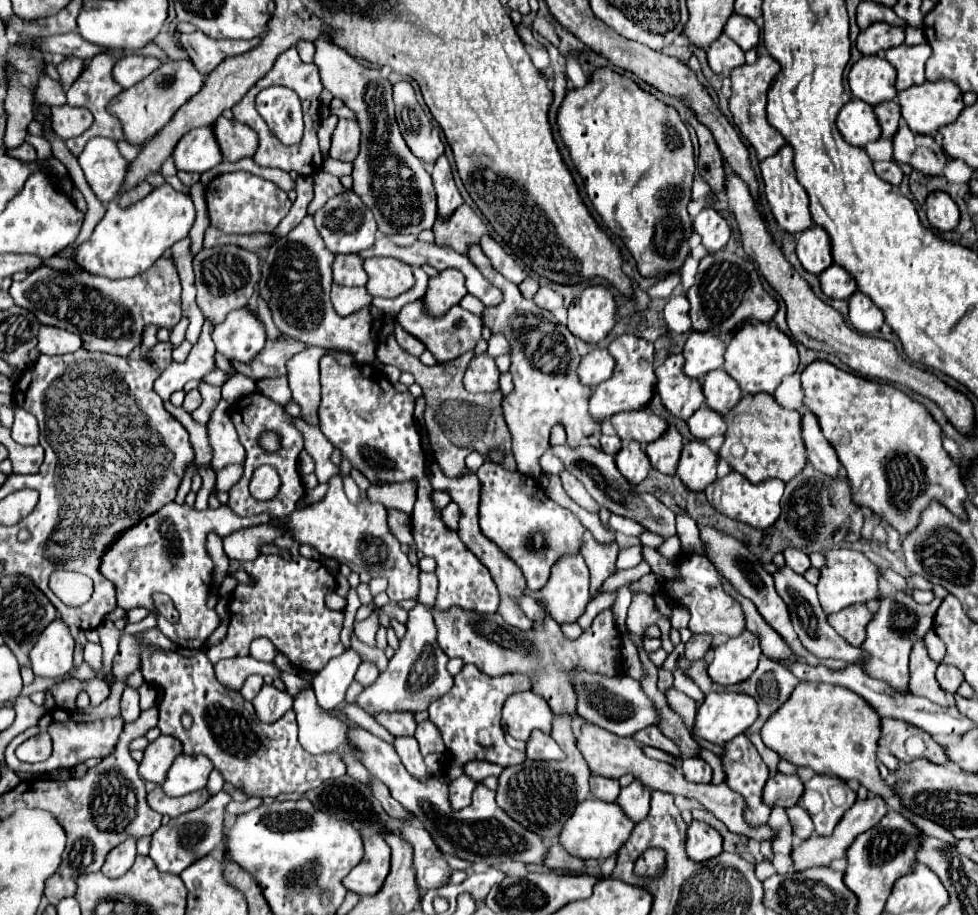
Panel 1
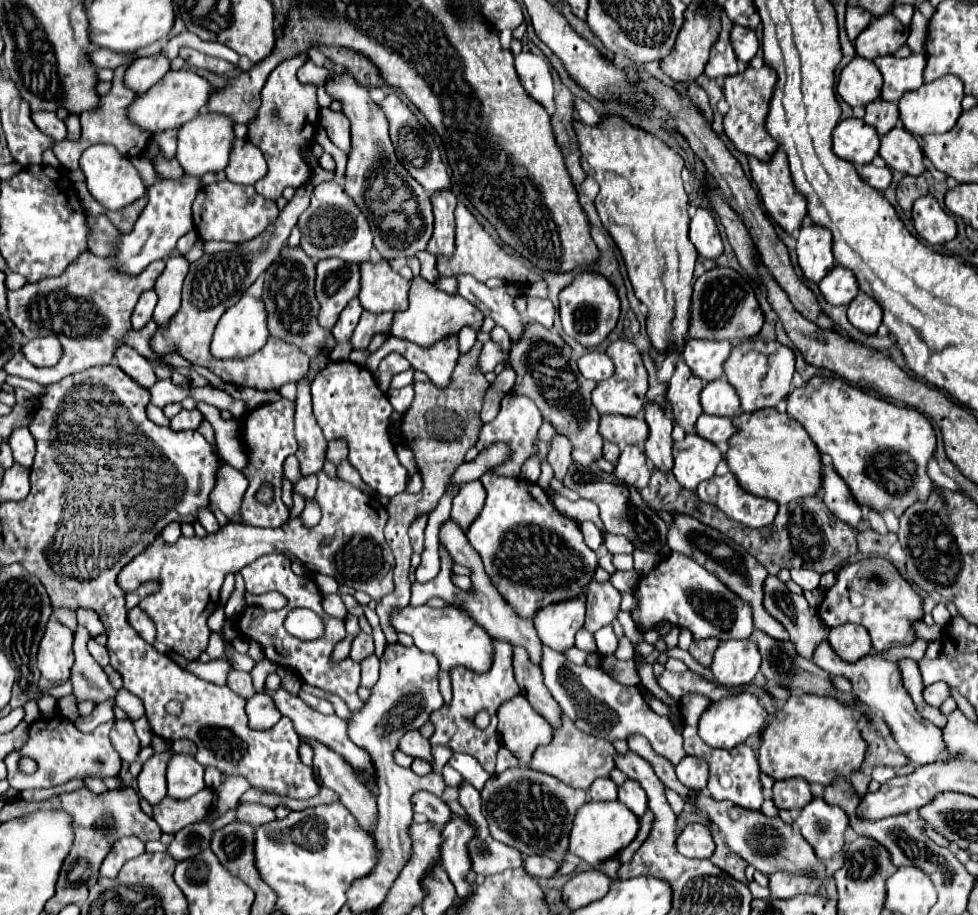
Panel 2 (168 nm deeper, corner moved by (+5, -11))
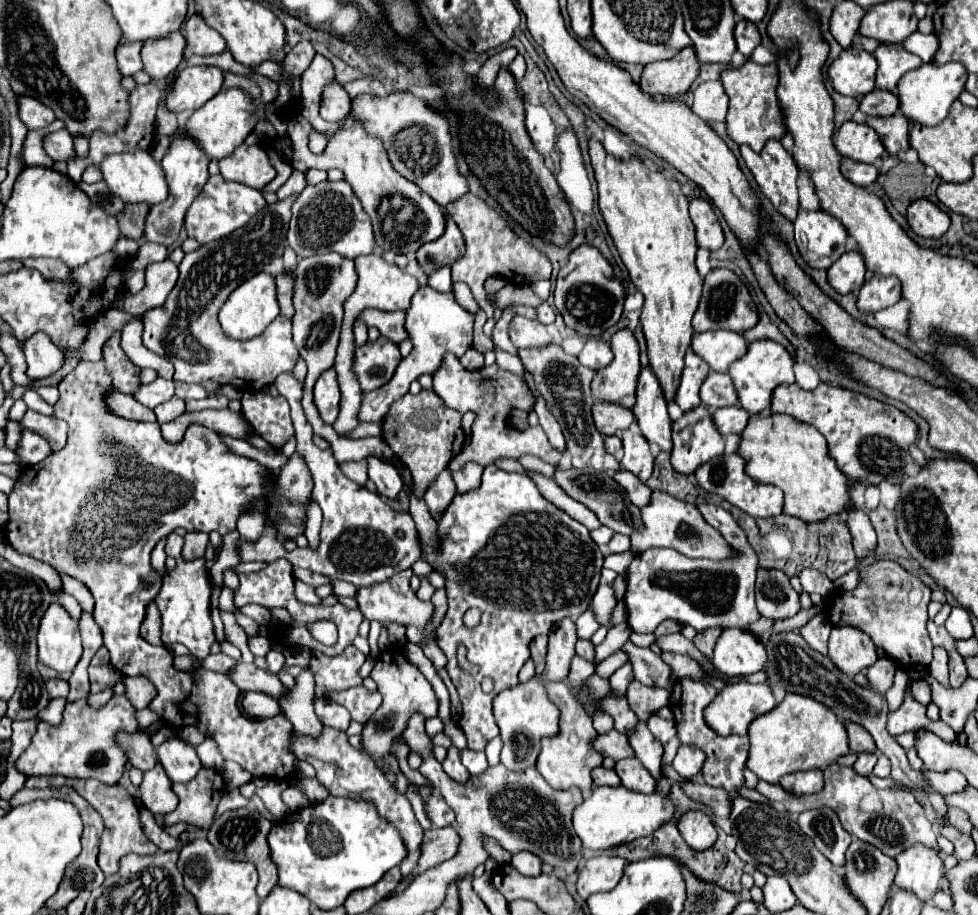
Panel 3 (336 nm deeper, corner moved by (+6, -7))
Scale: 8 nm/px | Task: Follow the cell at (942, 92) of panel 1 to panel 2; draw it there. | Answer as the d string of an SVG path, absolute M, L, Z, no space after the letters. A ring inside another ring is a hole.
M944 76L930 84L922 84L922 88L914 92L906 92L902 100L898 102L900 118L904 122L904 128L914 136L926 136L926 134L942 134L956 126L956 120L962 114L962 82L956 76Z

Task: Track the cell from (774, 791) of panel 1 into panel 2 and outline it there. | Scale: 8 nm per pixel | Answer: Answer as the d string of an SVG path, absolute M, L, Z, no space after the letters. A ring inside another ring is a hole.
M802 778L776 780L772 788L772 800L778 810L800 810L810 802L808 782Z

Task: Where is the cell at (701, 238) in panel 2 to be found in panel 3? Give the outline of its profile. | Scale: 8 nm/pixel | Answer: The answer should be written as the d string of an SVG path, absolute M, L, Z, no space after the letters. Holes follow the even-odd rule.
M695 198L691 202L689 212L691 212L691 220L697 230L699 248L705 248L705 250L721 248L723 246L723 228L713 212L713 206L703 198Z

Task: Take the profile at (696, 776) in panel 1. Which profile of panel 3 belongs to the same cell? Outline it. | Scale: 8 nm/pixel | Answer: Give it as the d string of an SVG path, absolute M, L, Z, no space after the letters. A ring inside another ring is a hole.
M681 744L679 750L677 750L677 756L673 760L673 768L685 778L693 778L701 772L703 762L705 762L705 752L703 750L699 750L695 746Z

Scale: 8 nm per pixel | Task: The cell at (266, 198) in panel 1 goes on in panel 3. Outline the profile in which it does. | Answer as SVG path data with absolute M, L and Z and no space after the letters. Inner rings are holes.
M209 176L201 194L193 200L193 204L187 210L187 216L185 216L187 236L195 238L199 244L219 240L235 232L237 228L245 226L263 206L265 206L265 200L259 190L237 182L227 182L223 176Z

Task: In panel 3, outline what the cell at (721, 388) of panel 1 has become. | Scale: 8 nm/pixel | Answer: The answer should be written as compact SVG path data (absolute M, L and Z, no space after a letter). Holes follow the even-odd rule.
M711 372L701 386L701 402L713 408L737 404L737 392L729 374Z

